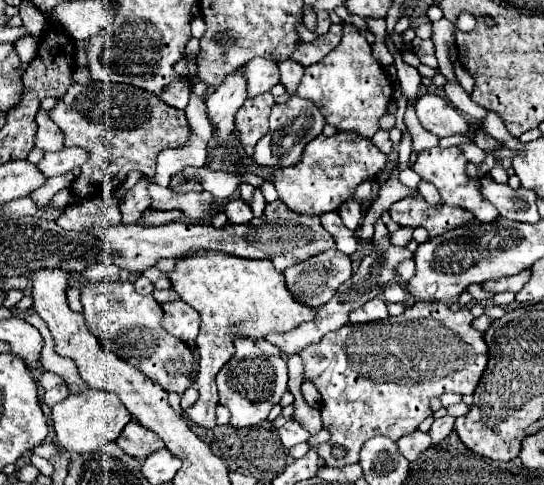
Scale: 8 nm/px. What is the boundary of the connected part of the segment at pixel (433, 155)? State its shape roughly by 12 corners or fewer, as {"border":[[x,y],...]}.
{"border":[[457,146],[423,150],[413,170],[435,184],[441,204],[479,222],[499,218]]}

